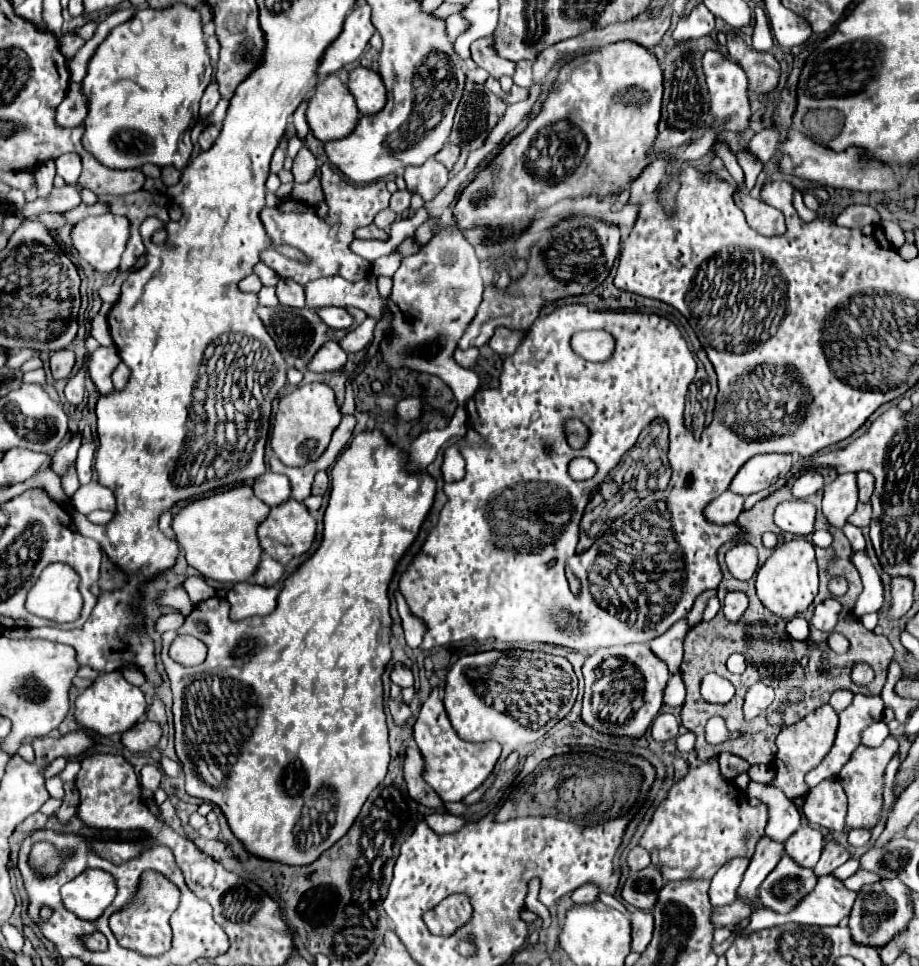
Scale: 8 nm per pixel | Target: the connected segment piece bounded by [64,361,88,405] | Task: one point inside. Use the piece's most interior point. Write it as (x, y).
(74, 390)

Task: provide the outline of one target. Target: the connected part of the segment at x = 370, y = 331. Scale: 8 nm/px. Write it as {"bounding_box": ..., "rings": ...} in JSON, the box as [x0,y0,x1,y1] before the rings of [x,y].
{"bounding_box":[340,317,378,353],"rings":[[[366,317],[356,329],[348,331],[348,335],[346,335],[344,339],[340,339],[340,345],[344,347],[344,351],[348,351],[348,353],[356,353],[356,351],[364,349],[368,343],[372,343],[376,323],[378,323],[376,319]]]}

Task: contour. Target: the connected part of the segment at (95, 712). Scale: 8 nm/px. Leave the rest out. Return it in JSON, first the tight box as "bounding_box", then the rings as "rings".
{"bounding_box":[74,671,148,735],"rings":[[[114,671],[114,673],[106,673],[98,677],[94,685],[90,685],[82,695],[78,695],[74,717],[80,725],[84,725],[86,729],[94,733],[114,735],[114,733],[124,733],[130,727],[134,727],[144,717],[146,707],[148,703],[144,699],[144,693],[136,685],[128,683],[120,671]]]}

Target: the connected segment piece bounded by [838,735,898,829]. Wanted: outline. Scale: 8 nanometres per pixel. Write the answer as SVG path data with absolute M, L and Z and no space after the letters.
M888 735L886 741L880 747L866 747L860 745L850 761L844 765L844 769L838 775L840 785L844 787L844 793L848 795L848 817L846 817L846 825L848 829L858 829L858 827L872 827L876 825L876 817L878 817L878 809L882 807L884 799L882 799L882 791L884 791L884 771L886 765L890 763L892 755L898 751L898 739Z

